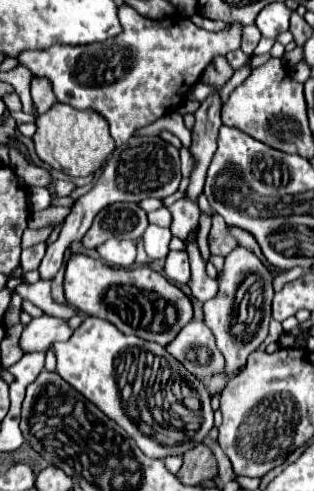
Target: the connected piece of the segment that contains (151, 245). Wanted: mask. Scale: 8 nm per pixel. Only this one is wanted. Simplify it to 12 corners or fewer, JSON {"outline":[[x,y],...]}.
{"outline":[[149,224],[143,234],[151,258],[167,258],[170,228]]}

